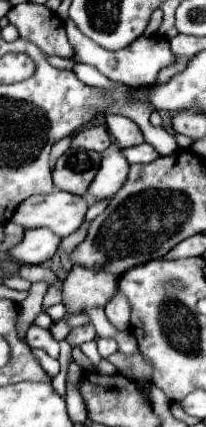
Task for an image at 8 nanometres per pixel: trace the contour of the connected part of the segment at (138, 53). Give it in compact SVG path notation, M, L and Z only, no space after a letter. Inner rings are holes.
M68 19L66 21L66 31L68 31L68 41L72 43L76 51L76 61L86 63L96 67L100 73L104 73L108 79L120 81L120 83L154 83L158 77L158 71L174 61L174 53L170 51L170 43L164 37L138 37L132 45L120 51L108 51L102 49L100 45L92 43L86 35L78 31L78 27Z

